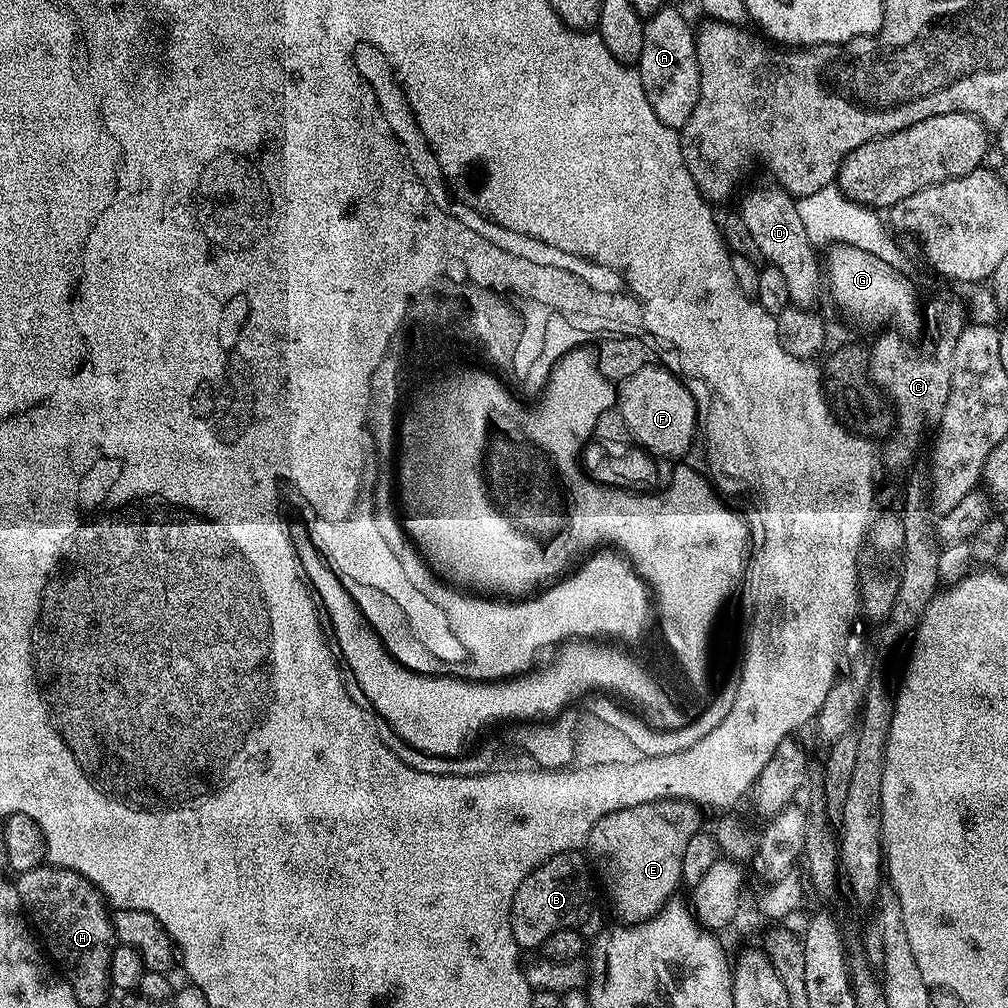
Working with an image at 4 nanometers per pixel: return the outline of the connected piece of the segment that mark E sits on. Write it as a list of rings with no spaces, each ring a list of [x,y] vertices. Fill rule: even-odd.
[[[655,800],[653,804],[642,802],[642,806],[614,810],[614,814],[606,814],[594,822],[594,830],[588,835],[586,856],[602,885],[607,903],[608,900],[612,903],[613,910],[621,916],[624,924],[640,924],[656,916],[677,895],[676,887],[682,884],[682,853],[690,838],[702,831],[700,812],[701,805],[690,800]]]

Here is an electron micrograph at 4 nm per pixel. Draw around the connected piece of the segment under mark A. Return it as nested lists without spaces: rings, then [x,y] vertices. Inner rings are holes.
[[[666,6],[645,23],[638,71],[646,98],[657,118],[668,128],[683,128],[698,102],[700,67],[693,25],[688,25],[687,18],[678,9]]]

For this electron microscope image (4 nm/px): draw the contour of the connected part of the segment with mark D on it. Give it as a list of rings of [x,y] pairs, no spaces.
[[[771,186],[752,192],[738,205],[740,217],[746,222],[761,257],[771,267],[784,275],[786,286],[790,289],[792,304],[798,308],[815,309],[822,292],[822,260],[816,257],[817,249],[802,226],[797,201],[782,188]]]

